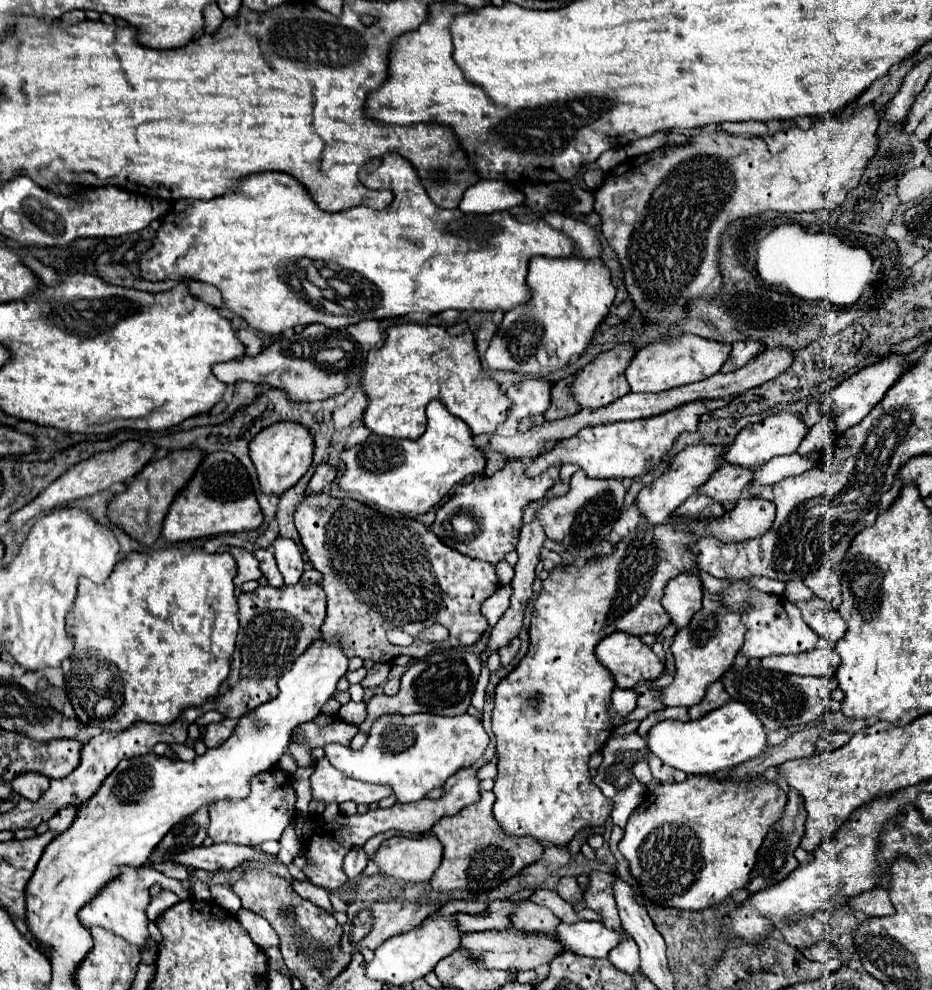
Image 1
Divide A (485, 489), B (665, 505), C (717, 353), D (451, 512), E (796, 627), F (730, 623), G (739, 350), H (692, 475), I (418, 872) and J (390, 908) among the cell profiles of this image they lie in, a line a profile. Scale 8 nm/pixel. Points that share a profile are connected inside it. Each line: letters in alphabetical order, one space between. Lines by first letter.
A D
B H
C
E
F
G
I
J

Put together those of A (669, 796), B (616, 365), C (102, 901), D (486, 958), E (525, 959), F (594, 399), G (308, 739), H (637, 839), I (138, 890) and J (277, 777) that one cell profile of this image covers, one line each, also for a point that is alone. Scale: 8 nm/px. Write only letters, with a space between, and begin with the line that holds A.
A H
B F
C I
D E
G
J

